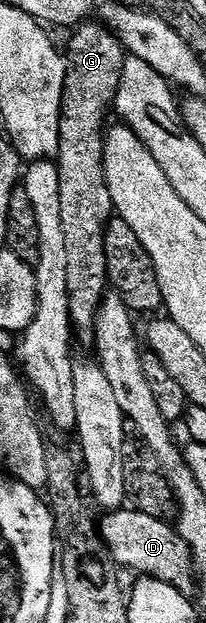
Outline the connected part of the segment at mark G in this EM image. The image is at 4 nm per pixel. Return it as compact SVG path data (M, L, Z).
M102 22L78 24L73 34L75 36L71 44L67 49L65 47L67 76L60 107L57 166L61 177L61 226L65 232L65 281L69 289L69 317L74 338L91 345L95 341L95 318L109 287L105 229L115 210L109 197L109 185L105 181L103 136L108 122L107 107L109 111L115 102L128 54L114 31Z

